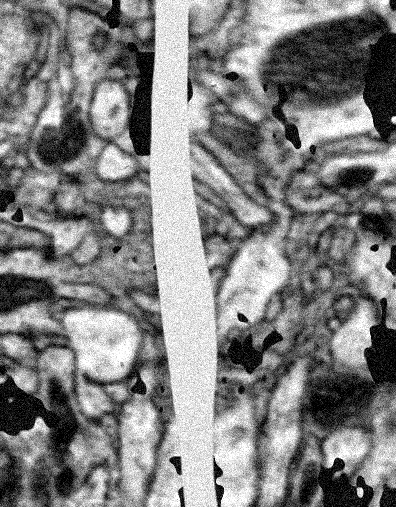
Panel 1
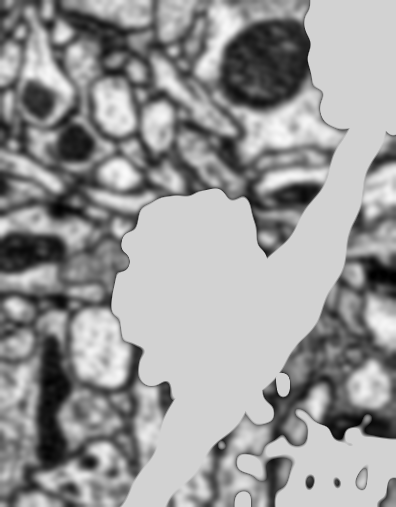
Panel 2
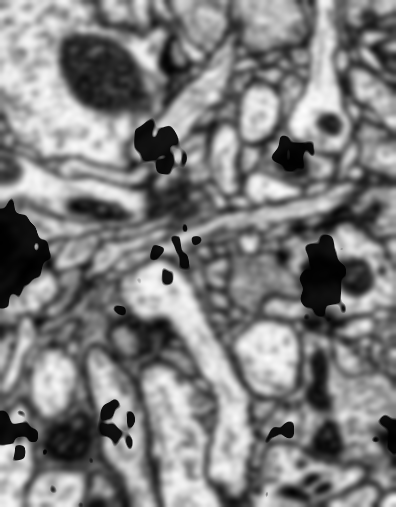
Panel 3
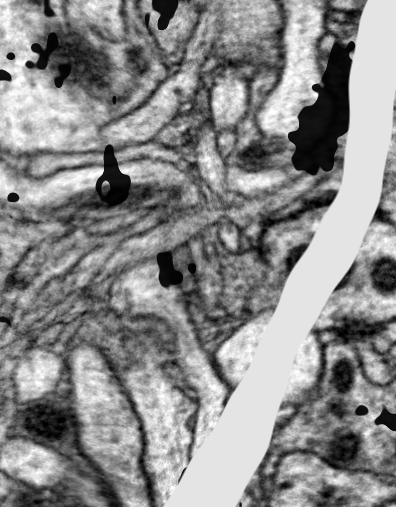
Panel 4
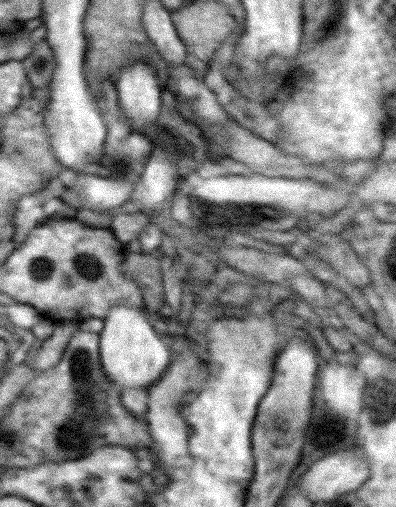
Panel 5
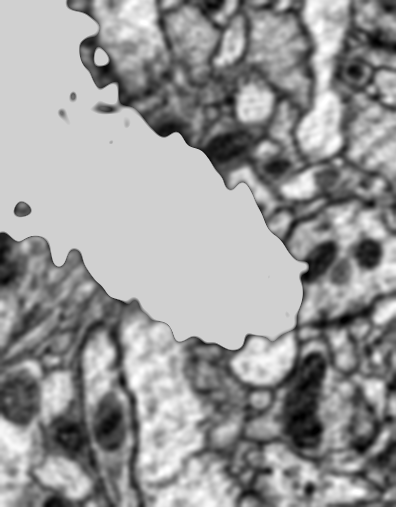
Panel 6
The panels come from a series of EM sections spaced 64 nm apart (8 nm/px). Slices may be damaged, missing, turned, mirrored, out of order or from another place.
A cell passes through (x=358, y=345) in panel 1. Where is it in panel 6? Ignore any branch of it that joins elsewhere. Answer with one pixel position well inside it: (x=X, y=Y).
(x=56, y=389)

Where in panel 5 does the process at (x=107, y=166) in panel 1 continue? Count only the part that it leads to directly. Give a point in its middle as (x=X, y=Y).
(x=99, y=194)

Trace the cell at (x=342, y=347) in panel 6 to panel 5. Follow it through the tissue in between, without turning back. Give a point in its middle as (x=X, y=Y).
(x=52, y=350)

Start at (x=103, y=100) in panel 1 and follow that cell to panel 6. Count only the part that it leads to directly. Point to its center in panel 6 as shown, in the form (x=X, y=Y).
(x=253, y=98)

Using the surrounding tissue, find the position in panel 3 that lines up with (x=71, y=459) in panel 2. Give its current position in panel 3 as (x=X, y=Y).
(x=313, y=459)

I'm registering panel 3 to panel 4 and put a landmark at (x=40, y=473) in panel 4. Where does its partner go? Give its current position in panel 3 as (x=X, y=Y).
(x=73, y=501)

